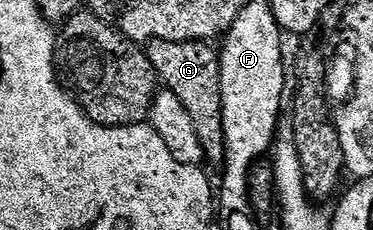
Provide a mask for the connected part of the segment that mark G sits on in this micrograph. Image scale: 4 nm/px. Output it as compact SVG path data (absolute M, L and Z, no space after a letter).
M156 42L147 47L146 53L148 59L152 62L152 69L156 71L159 81L162 83L163 89L174 92L174 96L178 96L178 100L182 100L182 108L186 108L187 114L190 115L190 121L194 124L194 132L198 132L198 140L204 149L204 157L210 163L223 163L224 161L224 133L222 132L222 120L220 116L220 60L215 49L211 50L208 42Z

